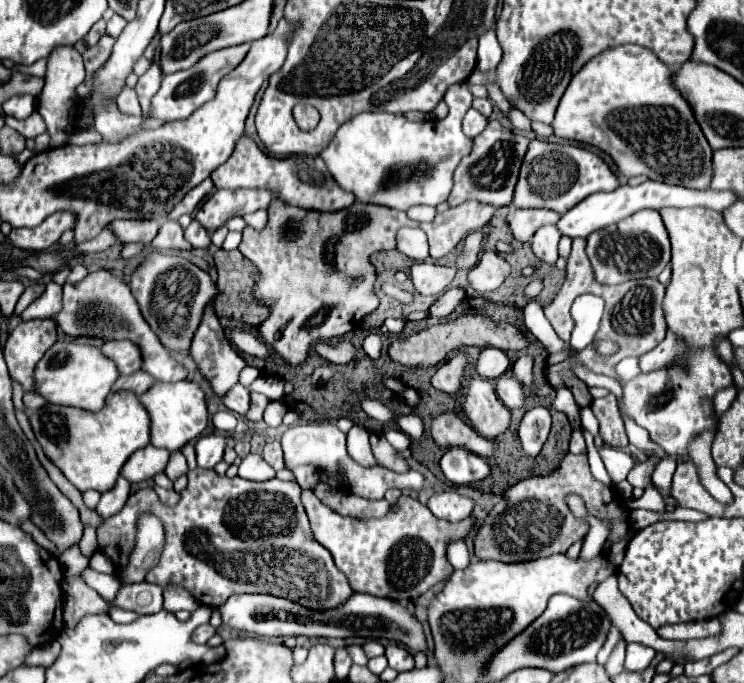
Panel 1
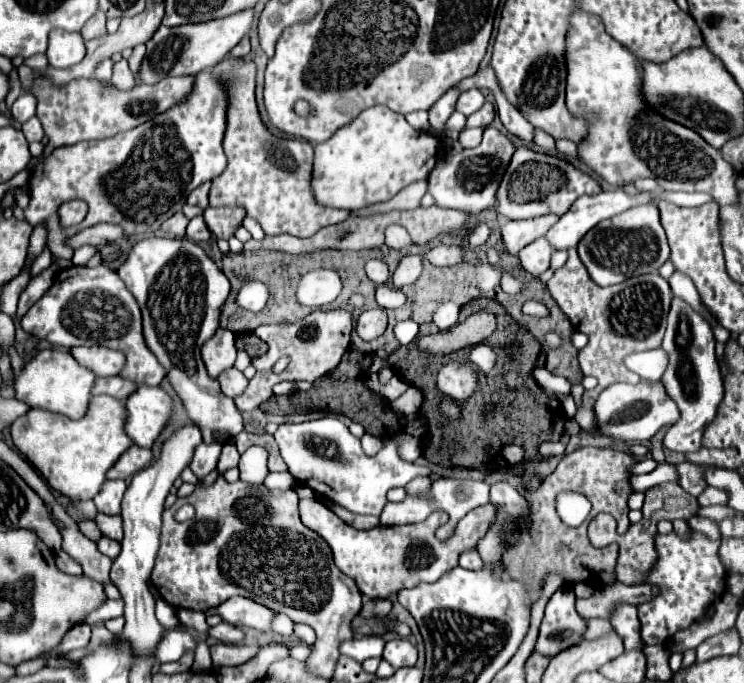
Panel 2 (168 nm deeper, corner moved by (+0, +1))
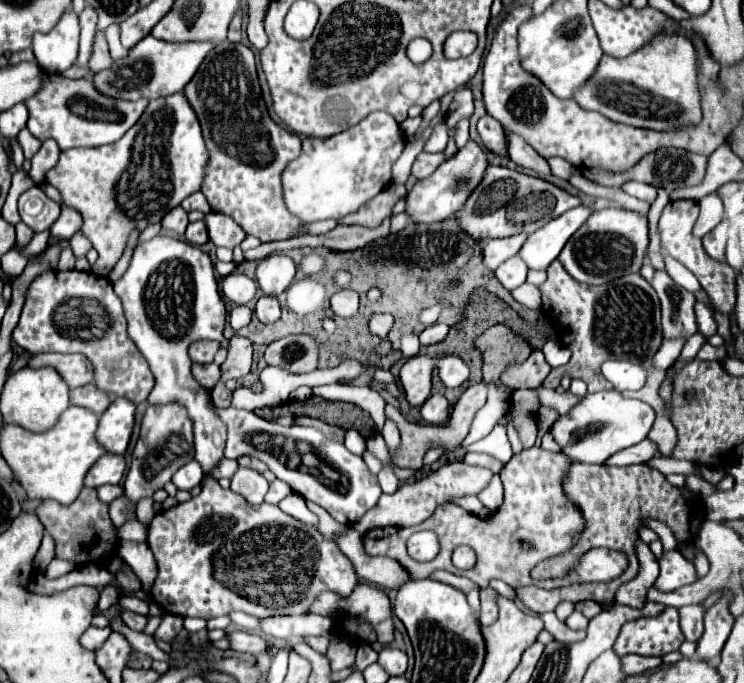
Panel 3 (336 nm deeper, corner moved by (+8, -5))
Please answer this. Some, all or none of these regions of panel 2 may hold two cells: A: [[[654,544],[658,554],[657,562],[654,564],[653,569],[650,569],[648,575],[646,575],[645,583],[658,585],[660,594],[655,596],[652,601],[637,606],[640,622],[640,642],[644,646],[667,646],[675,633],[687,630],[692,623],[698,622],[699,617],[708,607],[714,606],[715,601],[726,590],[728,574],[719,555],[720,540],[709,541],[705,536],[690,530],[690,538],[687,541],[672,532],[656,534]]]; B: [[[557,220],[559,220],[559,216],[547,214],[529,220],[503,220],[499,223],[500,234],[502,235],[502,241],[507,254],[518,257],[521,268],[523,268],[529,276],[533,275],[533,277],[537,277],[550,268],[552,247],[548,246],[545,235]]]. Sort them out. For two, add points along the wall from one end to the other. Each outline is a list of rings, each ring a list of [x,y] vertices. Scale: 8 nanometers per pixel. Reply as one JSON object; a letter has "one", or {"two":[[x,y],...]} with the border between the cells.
{"A":"one","B":{"two":[[544,236],[539,236],[529,242],[516,256]]}}

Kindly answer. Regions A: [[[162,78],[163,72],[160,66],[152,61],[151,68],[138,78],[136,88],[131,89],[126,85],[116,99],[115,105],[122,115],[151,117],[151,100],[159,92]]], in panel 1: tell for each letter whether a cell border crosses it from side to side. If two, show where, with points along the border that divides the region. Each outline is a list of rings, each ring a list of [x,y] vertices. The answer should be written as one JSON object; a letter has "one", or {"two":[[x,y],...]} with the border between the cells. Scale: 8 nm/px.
{"A":{"two":[[134,88],[138,102],[142,116]]}}

